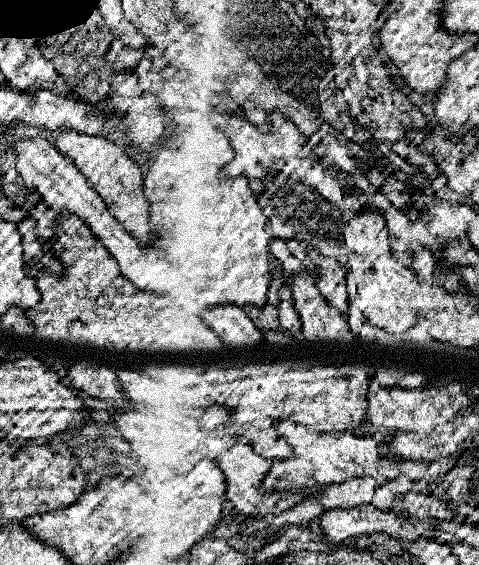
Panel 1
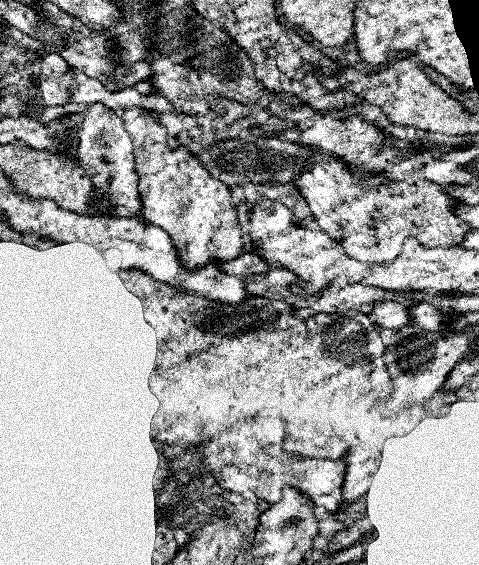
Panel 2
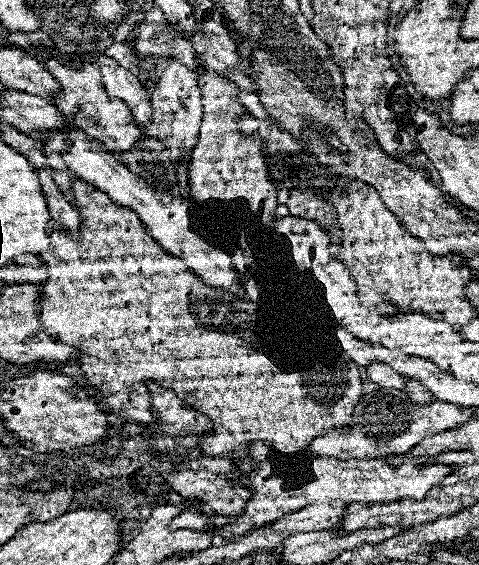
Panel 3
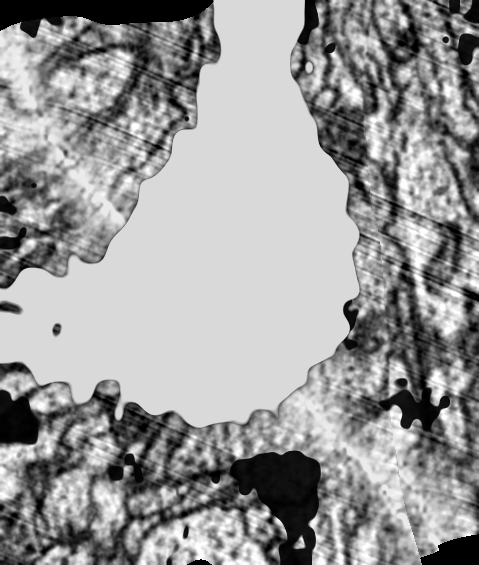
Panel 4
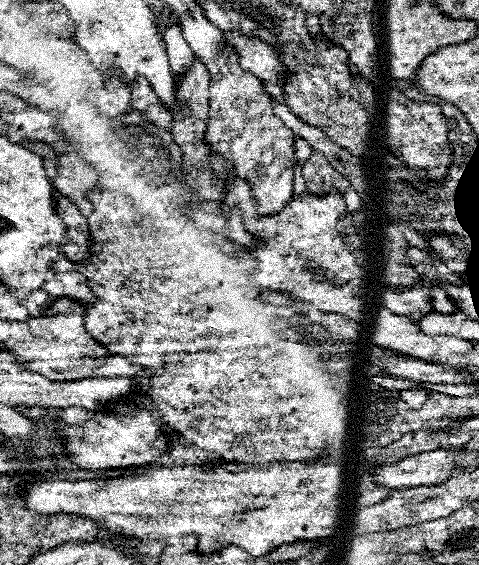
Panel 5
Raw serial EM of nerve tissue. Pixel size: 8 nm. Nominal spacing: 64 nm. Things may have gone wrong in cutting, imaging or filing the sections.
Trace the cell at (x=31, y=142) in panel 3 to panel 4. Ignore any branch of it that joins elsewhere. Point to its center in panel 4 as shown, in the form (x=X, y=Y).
(x=135, y=531)

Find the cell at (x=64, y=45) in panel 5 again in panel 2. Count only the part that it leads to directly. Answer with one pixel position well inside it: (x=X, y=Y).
(x=41, y=174)

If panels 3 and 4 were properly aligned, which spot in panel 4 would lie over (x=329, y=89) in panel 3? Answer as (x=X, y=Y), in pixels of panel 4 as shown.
(x=46, y=248)

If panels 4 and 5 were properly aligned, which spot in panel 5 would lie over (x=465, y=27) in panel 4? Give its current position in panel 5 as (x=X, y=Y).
(x=414, y=538)

